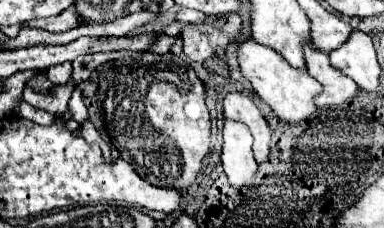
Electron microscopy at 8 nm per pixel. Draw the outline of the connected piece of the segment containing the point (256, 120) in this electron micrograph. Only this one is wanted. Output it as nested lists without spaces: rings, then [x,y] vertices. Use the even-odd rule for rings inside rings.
[[[231,92],[223,100],[223,110],[225,110],[225,116],[227,118],[231,118],[235,122],[243,122],[251,130],[251,134],[255,138],[255,144],[253,144],[255,160],[257,162],[263,162],[263,158],[269,156],[271,130],[267,126],[265,116],[257,108],[257,104],[247,94]]]

